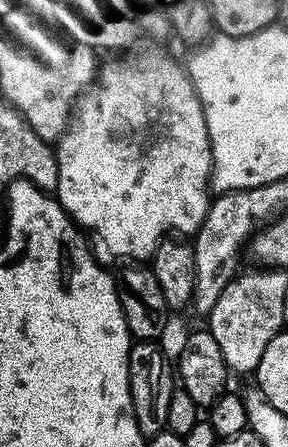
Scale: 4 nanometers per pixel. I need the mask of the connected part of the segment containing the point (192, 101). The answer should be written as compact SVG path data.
M136 47L131 51L125 52L123 55L116 55L113 61L108 61L99 66L98 69L98 80L89 85L87 89L81 93L80 97L77 99L76 104L74 106L74 116L69 120L67 129L64 130L62 136L60 136L59 141L55 142L54 152L56 155L56 167L58 169L58 179L56 180L56 187L54 190L54 196L57 201L59 201L60 206L63 207L64 212L68 214L69 218L81 230L89 231L88 229L93 229L94 232L100 236L100 241L104 244L104 249L109 253L112 257L125 257L125 262L128 263L144 263L149 260L152 256L152 252L156 250L158 246L160 246L160 242L165 240L169 236L168 228L172 228L176 235L194 235L201 227L202 223L206 219L206 215L208 214L208 206L210 204L210 196L208 197L208 193L210 194L210 182L212 180L212 148L210 147L210 139L208 138L208 132L206 131L206 119L204 118L204 112L202 111L202 107L200 106L200 100L198 99L198 95L194 91L194 87L192 86L192 80L189 79L188 74L186 72L185 66L183 64L180 65L175 61L172 57L167 57L166 54L163 53L160 49L144 49L145 47Z

